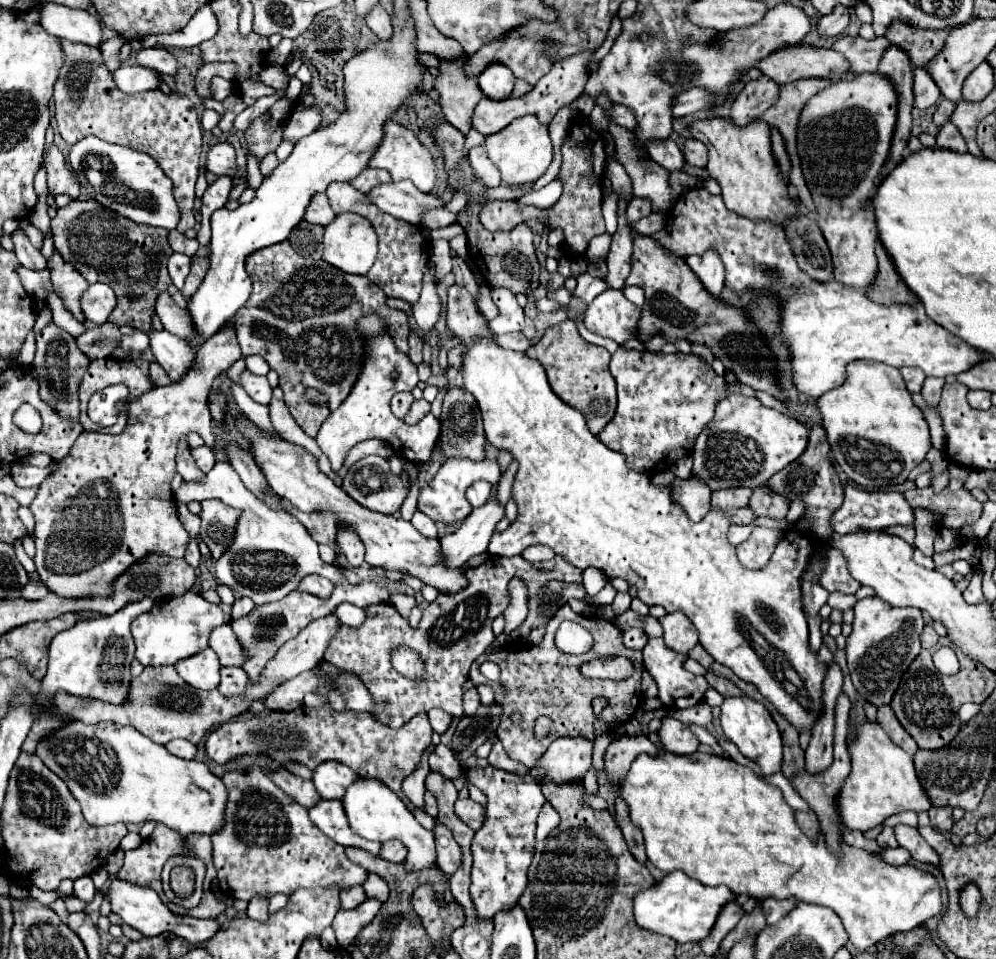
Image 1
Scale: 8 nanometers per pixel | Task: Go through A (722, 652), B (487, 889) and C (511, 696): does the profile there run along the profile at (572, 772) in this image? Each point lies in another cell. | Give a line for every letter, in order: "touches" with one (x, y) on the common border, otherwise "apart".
A: apart
B: touches (534, 777)
C: touches (556, 738)

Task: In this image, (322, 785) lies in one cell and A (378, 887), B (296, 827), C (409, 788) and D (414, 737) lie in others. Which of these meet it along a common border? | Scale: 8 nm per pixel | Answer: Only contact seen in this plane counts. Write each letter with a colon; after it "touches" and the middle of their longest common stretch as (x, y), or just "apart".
A: apart
B: apart
C: apart
D: touches (342, 764)

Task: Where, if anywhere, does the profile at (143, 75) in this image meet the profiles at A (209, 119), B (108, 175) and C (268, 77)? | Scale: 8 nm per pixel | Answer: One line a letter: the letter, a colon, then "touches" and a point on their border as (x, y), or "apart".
A: apart
B: apart
C: apart

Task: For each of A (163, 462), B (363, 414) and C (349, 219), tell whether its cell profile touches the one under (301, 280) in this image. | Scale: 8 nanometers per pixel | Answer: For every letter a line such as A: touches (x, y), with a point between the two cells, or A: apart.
A: touches (237, 339)
B: touches (363, 359)
C: touches (340, 269)

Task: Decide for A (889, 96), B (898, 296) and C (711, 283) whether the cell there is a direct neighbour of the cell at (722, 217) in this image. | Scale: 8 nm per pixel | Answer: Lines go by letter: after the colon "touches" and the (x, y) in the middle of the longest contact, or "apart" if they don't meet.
A: touches (848, 285)
B: touches (887, 304)
C: touches (720, 258)

